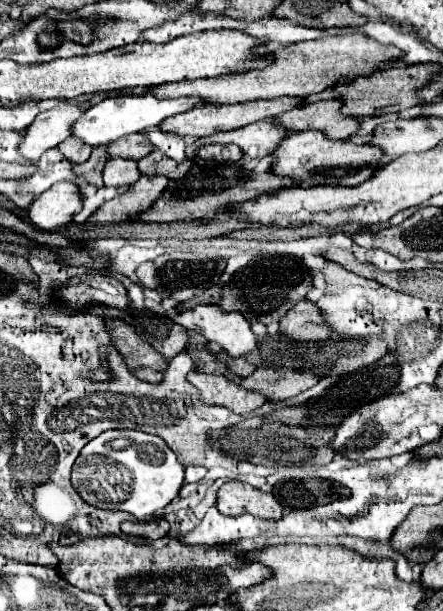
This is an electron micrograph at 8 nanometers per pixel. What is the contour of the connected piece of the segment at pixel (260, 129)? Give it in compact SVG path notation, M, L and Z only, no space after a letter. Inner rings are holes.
M259 121L259 123L253 123L249 127L239 127L239 129L233 129L233 131L219 131L219 133L213 133L209 137L199 137L195 139L195 143L187 145L185 153L187 157L191 159L193 157L193 151L199 147L199 145L209 145L209 143L221 143L221 145L227 145L227 143L235 143L237 147L241 147L243 151L243 159L241 163L245 161L251 161L251 159L261 159L261 157L267 157L269 151L275 149L275 145L287 135L285 129L281 127L271 127L269 121Z

